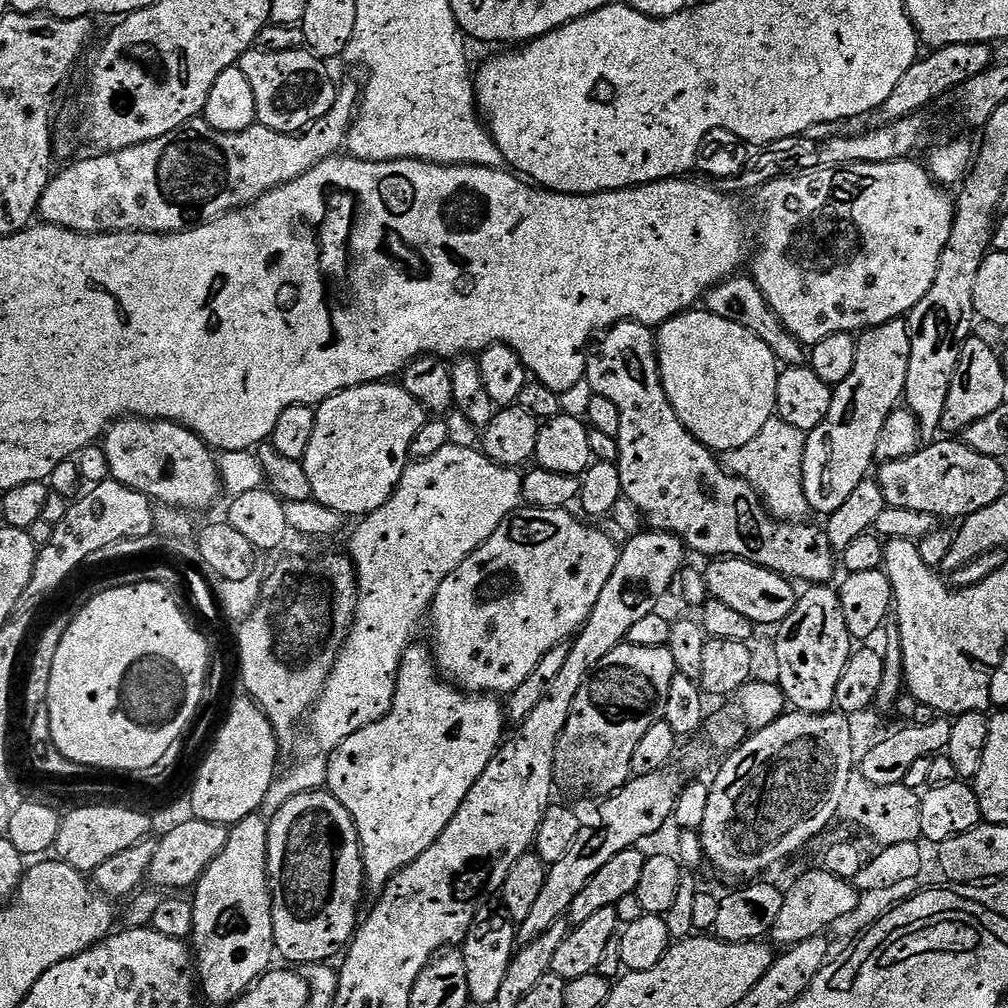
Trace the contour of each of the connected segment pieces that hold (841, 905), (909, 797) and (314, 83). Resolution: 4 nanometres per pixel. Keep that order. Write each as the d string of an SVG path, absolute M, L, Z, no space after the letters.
M823 870L804 872L784 892L782 910L778 913L778 922L772 927L771 939L783 946L791 946L819 936L827 924L836 924L843 916L850 915L859 906L860 899L861 893L852 882Z
M854 770L850 780L846 784L846 794L843 795L839 804L839 813L843 818L850 818L851 822L867 832L880 843L879 845L890 846L896 843L919 841L921 839L921 795L902 784L876 784L865 778L863 771Z
M253 46L246 54L242 54L239 67L246 78L250 78L250 90L254 90L254 106L256 119L264 128L299 134L309 128L318 118L322 118L330 111L336 101L338 91L337 81L332 81L328 68L323 59L311 50L303 47L272 52L270 48Z

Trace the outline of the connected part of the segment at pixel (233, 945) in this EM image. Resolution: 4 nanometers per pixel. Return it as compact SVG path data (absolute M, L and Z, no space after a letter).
M257 814L254 816L247 816L246 818L242 818L242 822L238 822L237 824L231 825L230 831L228 833L228 841L226 842L226 846L221 850L220 853L216 855L214 859L210 862L210 866L208 869L200 875L200 879L195 881L194 888L196 888L196 896L194 895L194 899L192 900L192 909L194 910L194 926L192 927L194 933L194 940L197 940L200 943L200 952L198 948L198 980L202 985L202 996L205 1001L208 1000L212 1004L224 1004L224 1006L231 1005L232 1001L237 1000L239 996L243 994L243 992L247 992L249 988L252 987L253 984L256 983L257 980L260 979L261 976L264 975L265 972L269 971L273 967L272 964L272 956L274 960L274 953L276 952L276 943L274 942L274 918L272 917L272 890L268 887L268 820L263 817L263 815Z

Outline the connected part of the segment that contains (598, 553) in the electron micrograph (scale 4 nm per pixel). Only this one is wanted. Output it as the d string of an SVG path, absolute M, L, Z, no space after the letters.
M521 507L511 516L507 516L502 522L502 526L498 526L498 530L494 530L494 534L490 534L488 541L478 550L474 550L474 554L470 554L466 558L466 562L462 562L462 566L454 569L444 579L442 586L438 586L430 609L432 640L437 644L437 648L434 648L434 660L445 677L451 678L457 685L463 686L469 693L507 694L513 692L518 686L522 686L522 682L526 682L526 678L530 678L534 666L538 666L538 662L542 662L545 654L554 650L554 646L571 641L590 618L590 614L594 610L594 602L598 602L598 594L602 594L602 586L606 586L606 582L610 582L610 574L614 574L614 566L620 557L620 548L606 533L599 532L598 529L591 528L588 524L583 524L583 522L588 522L581 519L579 515L577 515L578 517L571 516L570 513L571 511L562 508Z

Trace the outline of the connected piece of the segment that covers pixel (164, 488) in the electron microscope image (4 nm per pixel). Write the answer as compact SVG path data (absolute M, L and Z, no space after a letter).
M139 416L121 418L104 433L102 437L102 447L108 459L108 470L111 479L118 481L120 484L138 489L139 492L144 493L145 496L151 498L153 501L159 502L159 500L161 500L162 503L168 504L164 506L177 506L182 510L189 510L188 508L208 508L219 498L220 492L222 493L222 473L218 463L217 453L213 451L209 445L205 444L203 438L196 435L196 433L189 430L189 428L184 428L181 424L177 424L175 420L150 420Z

